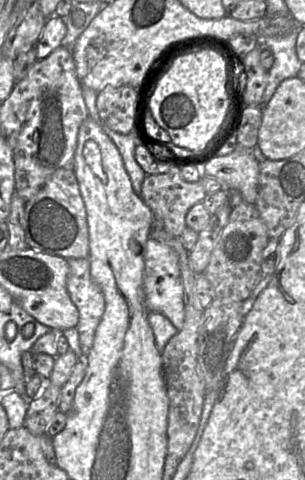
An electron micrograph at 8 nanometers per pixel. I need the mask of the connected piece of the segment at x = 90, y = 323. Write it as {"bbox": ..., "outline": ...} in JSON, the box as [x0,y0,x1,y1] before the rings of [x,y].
{"bbox":[65,258,105,364],"outline":[[[89,258],[65,259],[69,266],[67,291],[79,312],[79,321],[75,327],[81,347],[79,361],[87,364],[95,331],[105,310],[105,299],[101,289],[91,278]]]}

